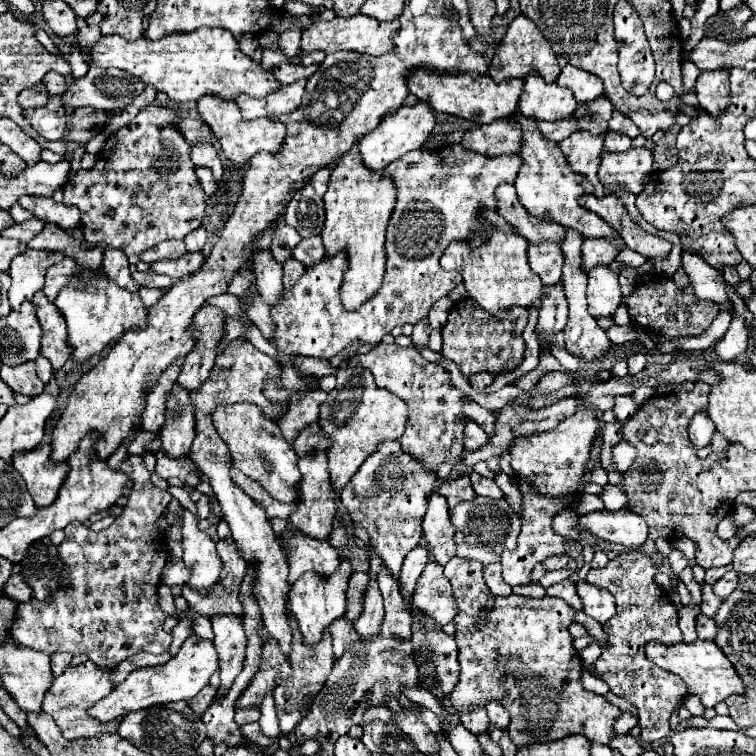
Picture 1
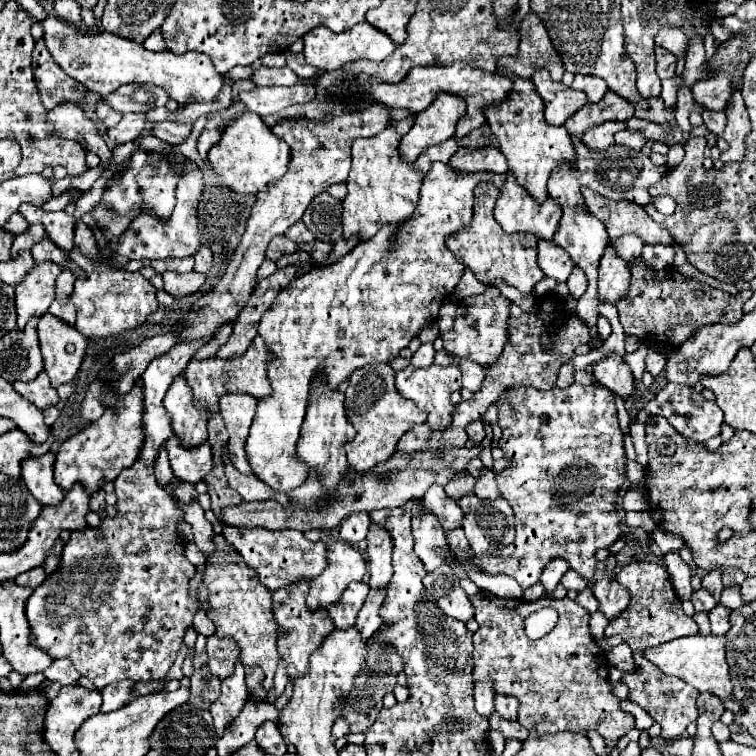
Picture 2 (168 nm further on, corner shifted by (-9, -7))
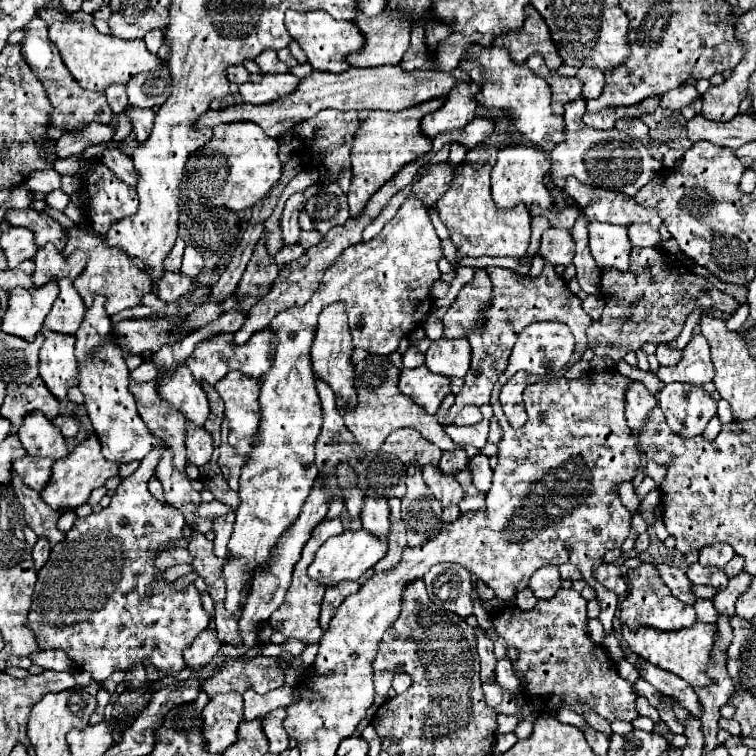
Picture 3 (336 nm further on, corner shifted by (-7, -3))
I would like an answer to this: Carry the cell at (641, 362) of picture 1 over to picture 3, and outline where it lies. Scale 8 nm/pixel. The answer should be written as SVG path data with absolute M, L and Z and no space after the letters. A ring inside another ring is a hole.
M659 344L655 354L657 354L657 360L661 366L673 366L681 360L681 350L673 350L667 344Z

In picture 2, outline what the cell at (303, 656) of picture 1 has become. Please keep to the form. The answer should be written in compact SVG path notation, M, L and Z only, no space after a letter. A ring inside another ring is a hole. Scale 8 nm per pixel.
M297 582L293 586L287 586L285 590L273 592L275 620L279 622L281 628L287 630L287 634L277 640L277 648L279 648L281 660L285 662L291 682L295 682L295 678L301 678L303 674L307 674L307 662L309 662L313 650L319 648L319 642L323 642L323 638L327 638L327 634L331 634L331 630L335 630L335 624L331 622L327 610L319 610L315 614L307 610L307 606L305 606L307 588L309 588L307 582Z

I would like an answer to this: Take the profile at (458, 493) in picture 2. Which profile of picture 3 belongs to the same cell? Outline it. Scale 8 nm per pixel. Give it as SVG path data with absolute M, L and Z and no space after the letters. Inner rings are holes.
M457 446L455 450L449 450L449 452L443 452L441 456L441 462L439 462L439 468L445 472L445 474L457 474L459 470L463 470L467 466L469 458L465 454L465 448L463 446Z

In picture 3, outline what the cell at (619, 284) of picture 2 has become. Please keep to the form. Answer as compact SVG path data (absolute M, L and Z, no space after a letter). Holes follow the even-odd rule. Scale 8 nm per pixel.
M593 220L589 224L589 246L599 268L629 268L629 234L627 226L601 224Z

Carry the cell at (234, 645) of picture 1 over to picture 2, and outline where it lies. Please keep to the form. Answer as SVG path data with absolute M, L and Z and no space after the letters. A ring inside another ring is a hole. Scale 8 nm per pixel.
M237 662L233 674L227 676L227 680L223 680L221 684L221 696L209 708L215 722L217 736L223 736L225 728L237 718L237 714L245 706L247 698L249 698L249 692L245 686L245 670L243 670L243 664Z

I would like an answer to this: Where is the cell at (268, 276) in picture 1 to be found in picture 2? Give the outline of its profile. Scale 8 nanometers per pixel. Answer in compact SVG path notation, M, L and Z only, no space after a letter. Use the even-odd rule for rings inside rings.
M275 236L267 248L267 260L279 260L279 258L291 254L293 250L297 250L295 242L291 242L285 236Z

